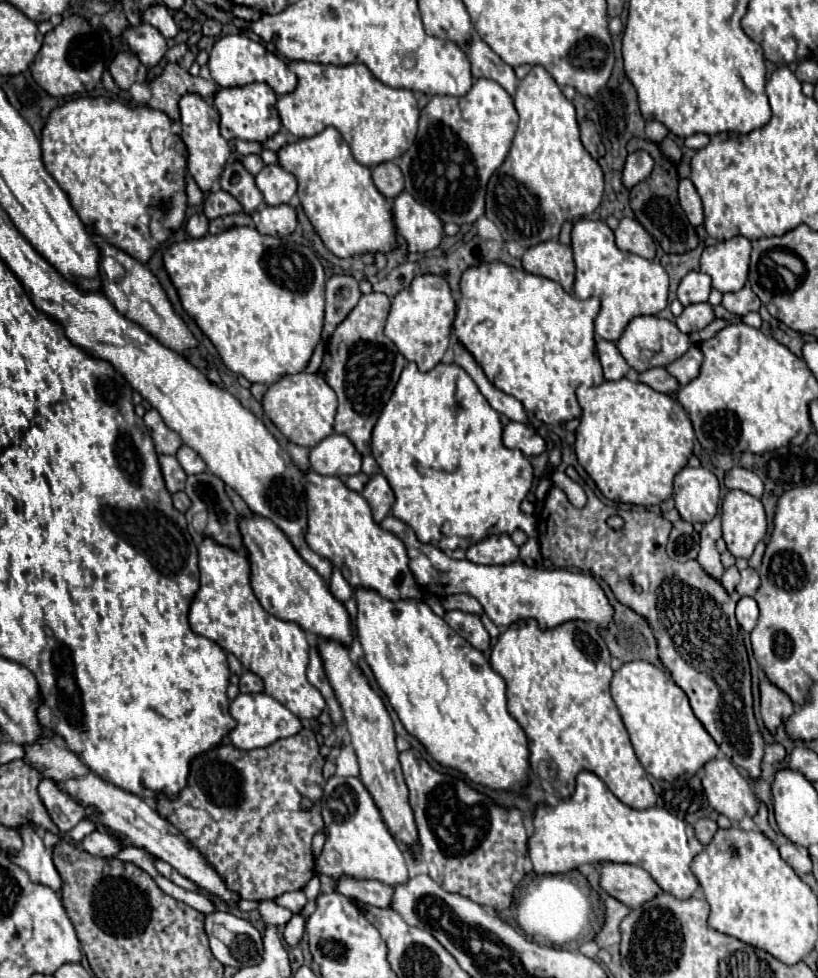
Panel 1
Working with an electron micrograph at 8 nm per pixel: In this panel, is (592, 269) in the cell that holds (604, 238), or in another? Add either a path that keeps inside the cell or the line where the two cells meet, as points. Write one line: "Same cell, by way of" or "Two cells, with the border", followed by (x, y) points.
Same cell, by way of (595, 252)

